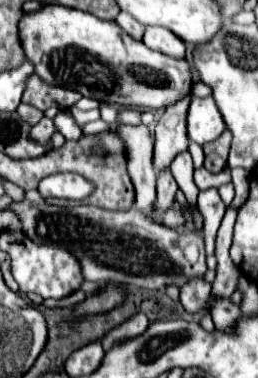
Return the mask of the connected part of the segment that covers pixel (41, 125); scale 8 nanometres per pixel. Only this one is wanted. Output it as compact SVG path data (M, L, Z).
M43 117L43 119L41 119L41 121L31 129L31 137L33 137L35 141L43 143L43 145L49 145L49 139L51 139L53 131L55 131L53 121L47 119L47 117Z

